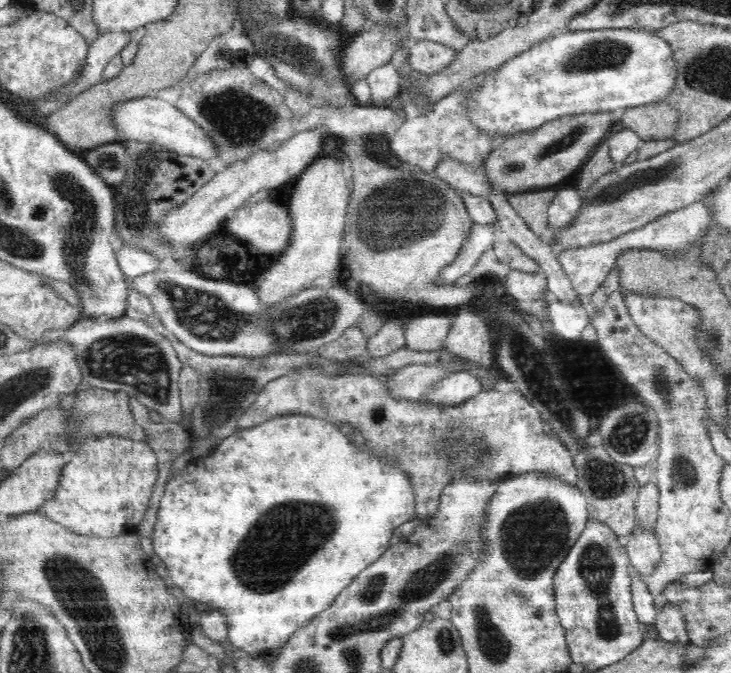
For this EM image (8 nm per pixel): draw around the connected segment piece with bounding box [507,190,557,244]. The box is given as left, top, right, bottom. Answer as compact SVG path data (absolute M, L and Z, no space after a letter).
M554 190L507 194L509 204L525 220L530 230L549 244L553 240L553 232L548 222L549 208L556 194L557 191Z

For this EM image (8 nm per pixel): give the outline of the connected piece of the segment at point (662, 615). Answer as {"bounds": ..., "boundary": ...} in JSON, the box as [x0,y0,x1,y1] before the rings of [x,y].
{"bounds":[655,601,690,644],"boundary":[[[666,601],[664,608],[660,612],[657,612],[655,627],[661,640],[665,642],[674,644],[690,643],[685,613],[677,604],[669,604]]]}

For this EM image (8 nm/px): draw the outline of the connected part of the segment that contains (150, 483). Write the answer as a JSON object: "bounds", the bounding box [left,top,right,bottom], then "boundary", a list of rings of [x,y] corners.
{"bounds":[39,435,158,536],"boundary":[[[114,435],[88,438],[69,455],[53,498],[39,510],[56,524],[80,536],[130,535],[146,516],[156,480],[158,458],[147,441]]]}

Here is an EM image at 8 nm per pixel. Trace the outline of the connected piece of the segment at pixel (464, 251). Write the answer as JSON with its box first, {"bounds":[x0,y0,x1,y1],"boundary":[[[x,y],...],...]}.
{"bounds":[434,223,495,285],"boundary":[[[474,223],[468,238],[463,240],[456,259],[434,281],[440,285],[454,285],[458,278],[468,274],[477,264],[482,253],[493,246],[494,228],[495,223]]]}

